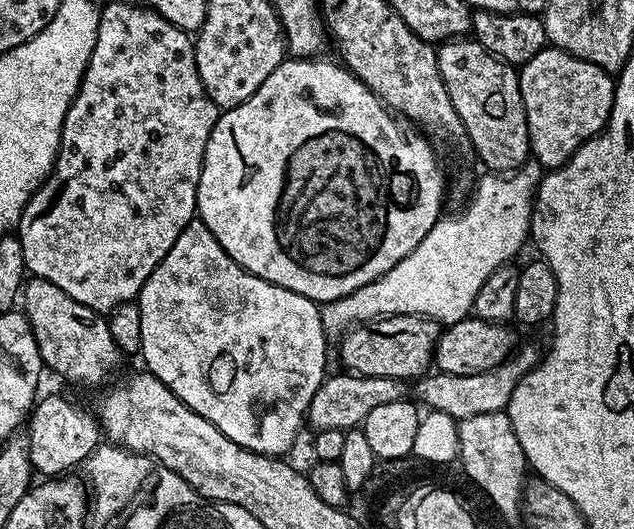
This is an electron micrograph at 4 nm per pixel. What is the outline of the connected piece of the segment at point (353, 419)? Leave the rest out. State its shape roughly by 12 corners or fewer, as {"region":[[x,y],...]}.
{"region":[[332,373],[314,387],[312,431],[362,427],[380,404],[404,401],[402,378]]}

